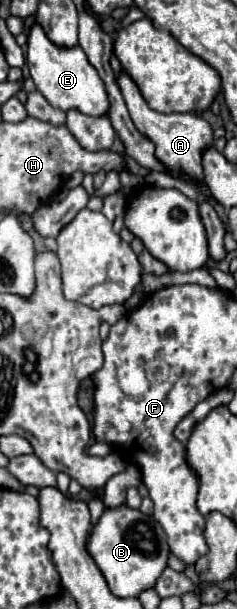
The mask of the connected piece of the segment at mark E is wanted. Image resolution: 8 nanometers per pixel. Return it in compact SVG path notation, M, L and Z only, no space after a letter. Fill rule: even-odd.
M34 24L28 36L28 54L26 54L26 62L30 66L30 76L38 88L38 92L44 94L44 98L58 110L78 110L82 114L88 116L106 116L110 110L110 102L108 102L108 92L104 88L102 78L98 76L98 72L94 70L94 66L90 66L84 50L80 46L74 48L58 48L54 46L44 30Z

